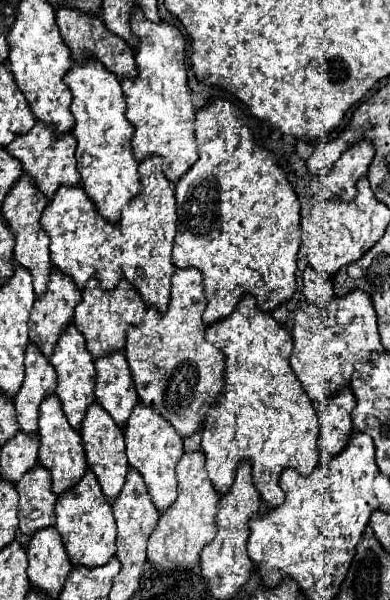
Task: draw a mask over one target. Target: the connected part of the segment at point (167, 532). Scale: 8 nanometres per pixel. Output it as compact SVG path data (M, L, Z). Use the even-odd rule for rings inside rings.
M198 449L198 451L184 451L176 465L178 499L164 513L160 513L158 525L148 541L148 561L154 563L158 571L192 569L200 559L202 547L210 543L216 535L214 515L218 509L220 495L214 489L204 463L206 463L204 451Z

